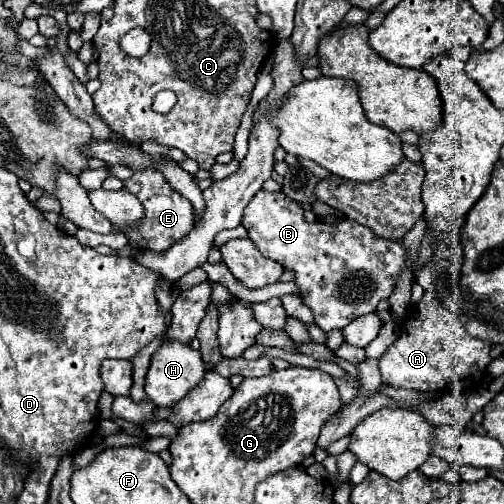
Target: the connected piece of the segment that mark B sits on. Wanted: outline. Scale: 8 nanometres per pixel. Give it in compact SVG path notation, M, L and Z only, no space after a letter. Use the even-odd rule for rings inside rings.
M260 190L258 194L254 194L254 198L244 210L242 226L248 230L250 240L266 258L276 260L284 270L294 272L294 284L300 290L302 302L312 310L314 324L326 334L330 330L344 330L352 320L372 314L380 300L390 298L408 262L408 246L402 240L380 238L368 226L362 226L350 218L344 218L334 224L322 220L308 224L304 220L304 210L282 192Z

